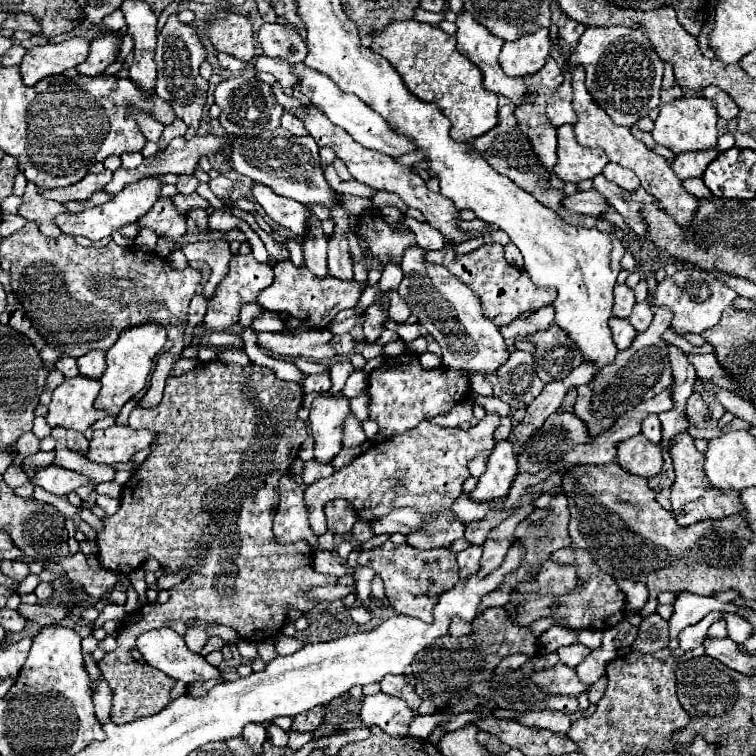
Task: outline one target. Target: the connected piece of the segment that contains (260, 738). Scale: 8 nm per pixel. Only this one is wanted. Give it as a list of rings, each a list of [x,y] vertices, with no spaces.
[[[245,725],[245,729],[243,729],[243,739],[245,739],[255,751],[261,751],[263,743],[267,741],[265,725]]]

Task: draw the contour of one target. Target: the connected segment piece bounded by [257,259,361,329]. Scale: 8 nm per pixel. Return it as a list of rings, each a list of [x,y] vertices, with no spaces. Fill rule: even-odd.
[[[285,259],[275,265],[275,279],[267,289],[263,289],[257,295],[257,305],[261,305],[267,311],[289,313],[291,317],[301,319],[313,329],[323,329],[329,327],[329,323],[335,319],[335,315],[341,309],[355,307],[359,297],[361,297],[361,287],[357,281],[339,281],[335,277],[317,279],[315,275],[309,273],[307,267],[297,269],[291,261]]]

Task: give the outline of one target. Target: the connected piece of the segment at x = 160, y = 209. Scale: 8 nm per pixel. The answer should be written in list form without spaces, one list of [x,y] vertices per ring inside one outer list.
[[[159,199],[149,213],[145,213],[139,221],[139,227],[153,229],[159,237],[167,237],[171,241],[183,237],[187,233],[187,219],[181,215],[171,199]]]

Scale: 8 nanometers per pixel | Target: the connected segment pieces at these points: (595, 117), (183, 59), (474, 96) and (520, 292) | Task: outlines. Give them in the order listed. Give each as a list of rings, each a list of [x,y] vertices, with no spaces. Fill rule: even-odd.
[[[573,67],[571,73],[573,73],[573,109],[579,119],[575,125],[577,143],[583,147],[599,147],[607,153],[611,163],[631,169],[639,177],[641,187],[663,205],[667,215],[671,215],[681,225],[689,225],[693,221],[693,215],[699,209],[699,199],[695,195],[687,193],[687,189],[683,187],[683,181],[673,173],[673,169],[667,165],[667,161],[661,155],[647,149],[643,141],[635,139],[629,131],[629,127],[619,127],[613,121],[609,121],[605,111],[601,107],[597,107],[597,103],[591,99],[589,91],[585,89],[585,71],[583,69]]]
[[[175,13],[169,15],[169,19],[167,19],[165,27],[161,29],[159,39],[157,39],[157,55],[155,55],[155,61],[157,61],[157,95],[161,99],[165,99],[173,107],[175,115],[181,121],[185,121],[185,125],[189,127],[187,133],[183,135],[187,141],[197,135],[199,121],[203,115],[203,105],[207,99],[209,83],[203,77],[199,77],[199,65],[205,59],[207,59],[207,51],[197,37],[197,29],[191,25],[181,25],[181,21],[177,19]]]
[[[415,19],[391,23],[371,45],[375,53],[385,57],[403,77],[407,89],[421,101],[435,103],[451,121],[451,137],[459,143],[485,135],[497,125],[497,95],[483,87],[477,65],[457,53],[457,39],[439,27],[419,23]]]
[[[499,243],[481,245],[479,249],[475,249],[467,255],[459,255],[453,251],[451,245],[445,245],[439,251],[425,251],[425,261],[447,267],[459,281],[469,285],[473,289],[473,293],[481,299],[485,317],[495,321],[495,325],[499,325],[499,327],[515,321],[517,317],[521,317],[527,311],[537,311],[545,305],[551,305],[557,297],[555,289],[535,287],[533,281],[529,281],[529,273],[525,273],[525,269],[517,269],[517,267],[509,265],[505,261],[505,247]]]

